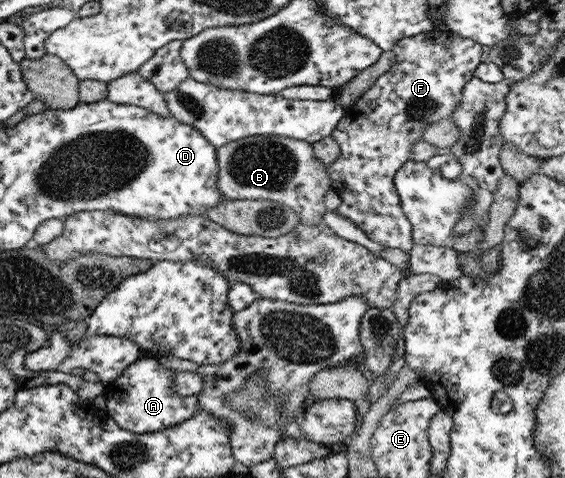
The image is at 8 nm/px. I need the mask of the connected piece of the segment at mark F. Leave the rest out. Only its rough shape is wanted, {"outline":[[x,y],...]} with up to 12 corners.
{"outline":[[435,28],[344,111],[327,165],[337,210],[409,253],[394,186],[450,118],[482,45]]}

